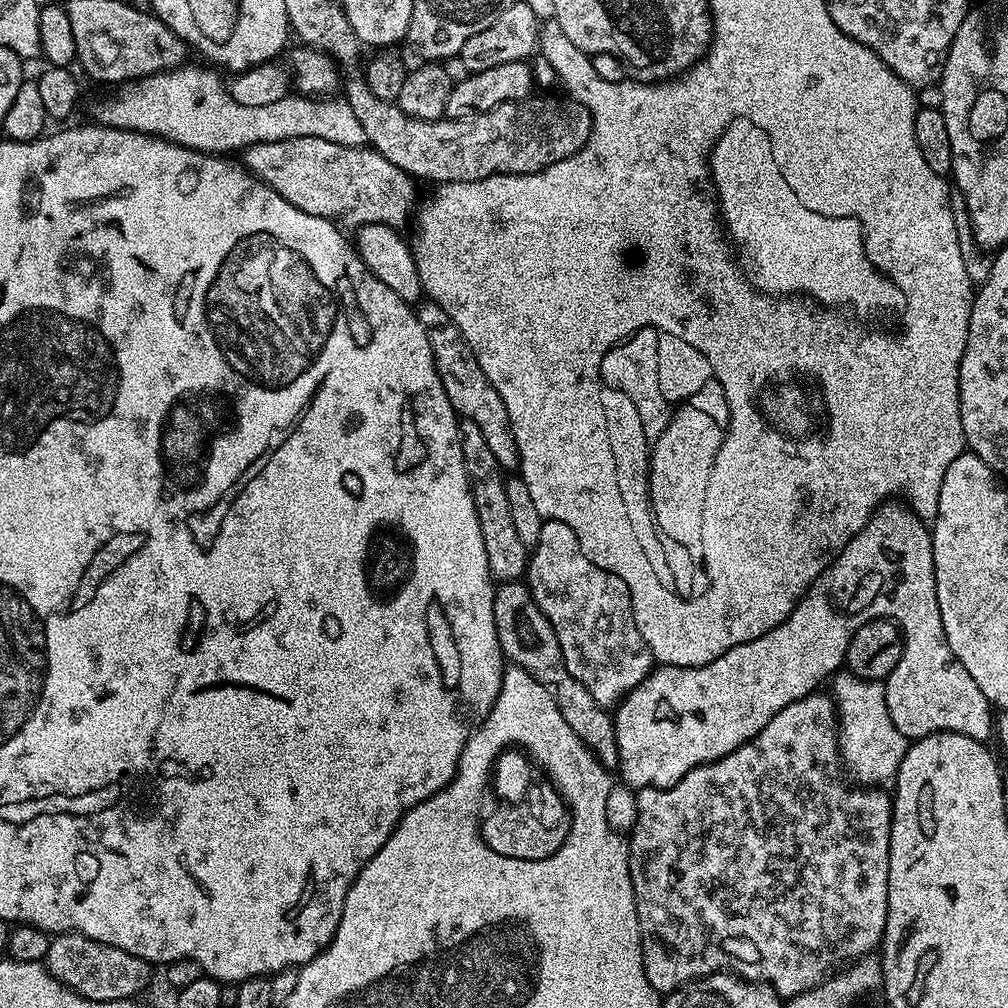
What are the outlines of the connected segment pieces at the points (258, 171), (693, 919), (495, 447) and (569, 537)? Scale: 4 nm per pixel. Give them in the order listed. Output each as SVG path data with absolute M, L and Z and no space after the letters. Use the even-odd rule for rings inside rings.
M286 138L282 142L262 142L244 149L242 163L257 180L270 185L274 191L282 194L282 198L286 198L286 202L298 206L298 210L341 225L381 224L383 228L400 230L408 219L413 219L418 204L417 181L394 166L394 162L382 158L382 154L371 146L351 148L338 146L338 142L326 142L326 138Z
M813 694L803 696L801 700L790 702L766 726L755 736L753 740L747 740L738 750L726 754L717 760L711 760L708 764L699 764L686 778L682 778L674 786L669 788L641 788L635 793L636 796L636 825L632 828L632 837L627 837L628 865L630 866L630 882L632 883L632 893L638 912L638 922L640 923L640 937L642 938L642 962L646 970L646 978L650 986L661 994L673 992L683 984L690 984L693 980L700 979L701 976L711 976L714 972L730 972L740 977L742 980L751 980L761 984L769 984L781 998L791 998L810 990L814 986L823 984L829 979L830 974L835 973L841 966L847 965L854 960L860 960L864 956L875 953L881 947L884 938L884 927L886 926L886 914L888 913L888 851L890 850L890 826L892 825L892 796L884 793L885 789L880 786L857 786L855 783L847 782L846 772L842 767L840 759L840 733L838 731L838 713L836 711L836 701L832 696L820 696Z
M431 302L421 303L418 315L422 326L428 332L434 354L434 366L438 370L442 390L446 390L446 398L450 398L450 406L454 406L457 417L478 425L478 430L482 430L482 438L486 438L494 458L498 458L501 469L519 469L520 455L510 426L510 414L506 414L506 402L502 402L498 390L490 386L490 378L482 374L482 366L478 366L478 358L474 358L474 350L470 350L466 338L462 338L458 326L454 326L442 306Z
M544 521L542 534L538 534L538 542L530 550L526 583L538 610L546 614L554 634L558 634L566 670L594 694L594 702L611 709L652 673L652 652L642 634L638 634L626 582L618 574L594 566L582 554L582 546L578 546L578 538L566 522ZM580 584L584 584L581 600Z

